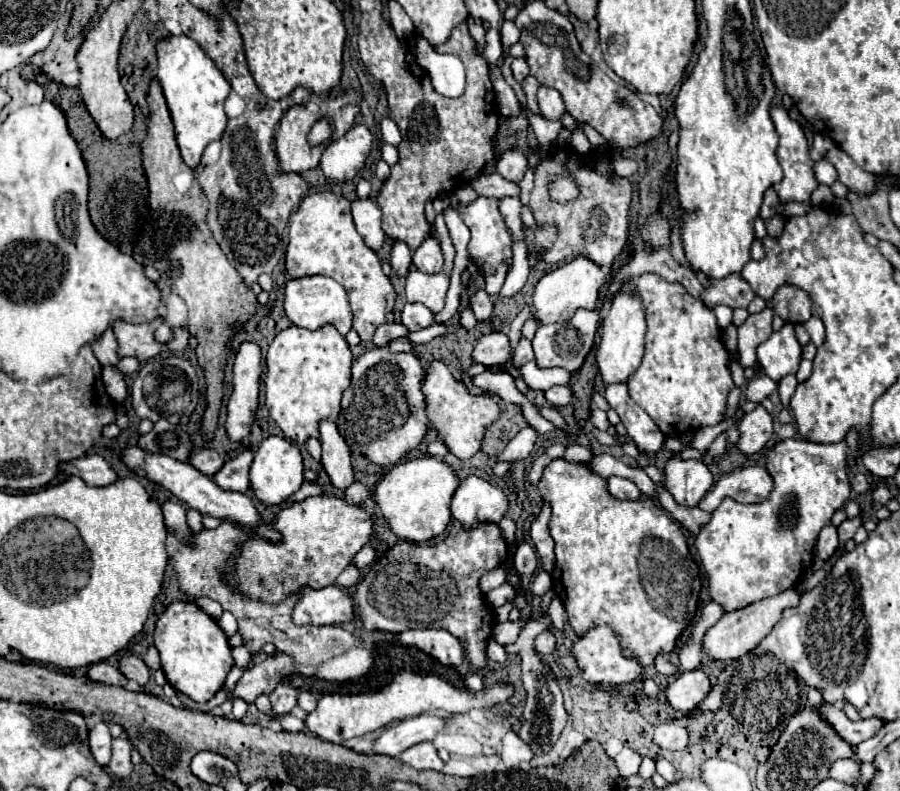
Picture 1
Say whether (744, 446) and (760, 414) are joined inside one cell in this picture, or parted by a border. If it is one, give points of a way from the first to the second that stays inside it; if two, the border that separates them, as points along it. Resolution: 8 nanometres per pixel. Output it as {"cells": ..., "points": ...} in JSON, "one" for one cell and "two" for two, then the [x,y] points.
{"cells":"one","points":[[747,421]]}

